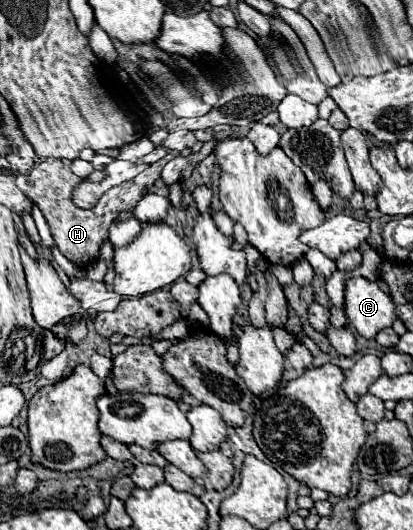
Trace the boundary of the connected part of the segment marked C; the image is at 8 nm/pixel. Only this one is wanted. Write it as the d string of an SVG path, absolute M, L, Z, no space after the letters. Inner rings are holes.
M350 277L344 299L346 317L366 339L374 339L380 329L390 327L396 319L396 307L390 295L366 277Z

